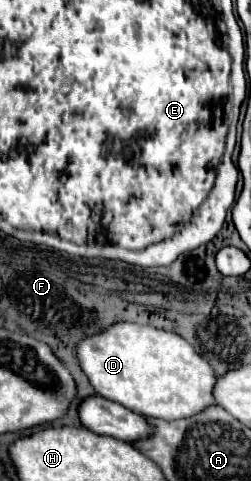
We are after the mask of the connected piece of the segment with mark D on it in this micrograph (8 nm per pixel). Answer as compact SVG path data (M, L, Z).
M115 323L107 331L83 339L77 345L77 355L97 395L141 415L175 421L217 405L213 399L217 373L211 363L177 333L151 325Z

